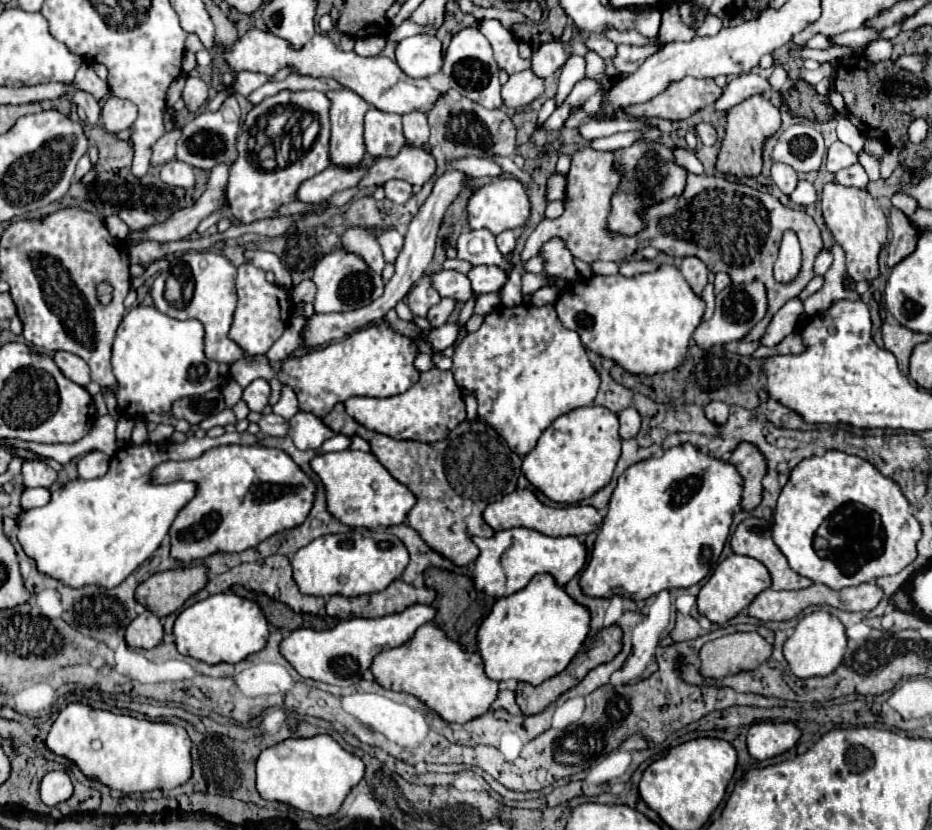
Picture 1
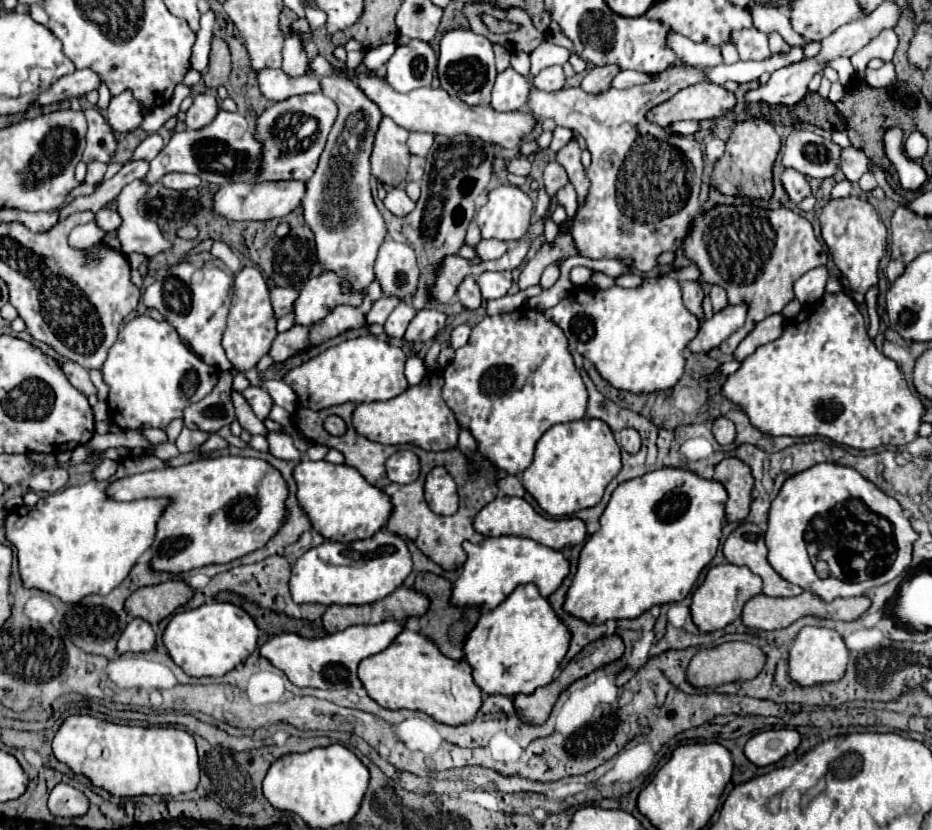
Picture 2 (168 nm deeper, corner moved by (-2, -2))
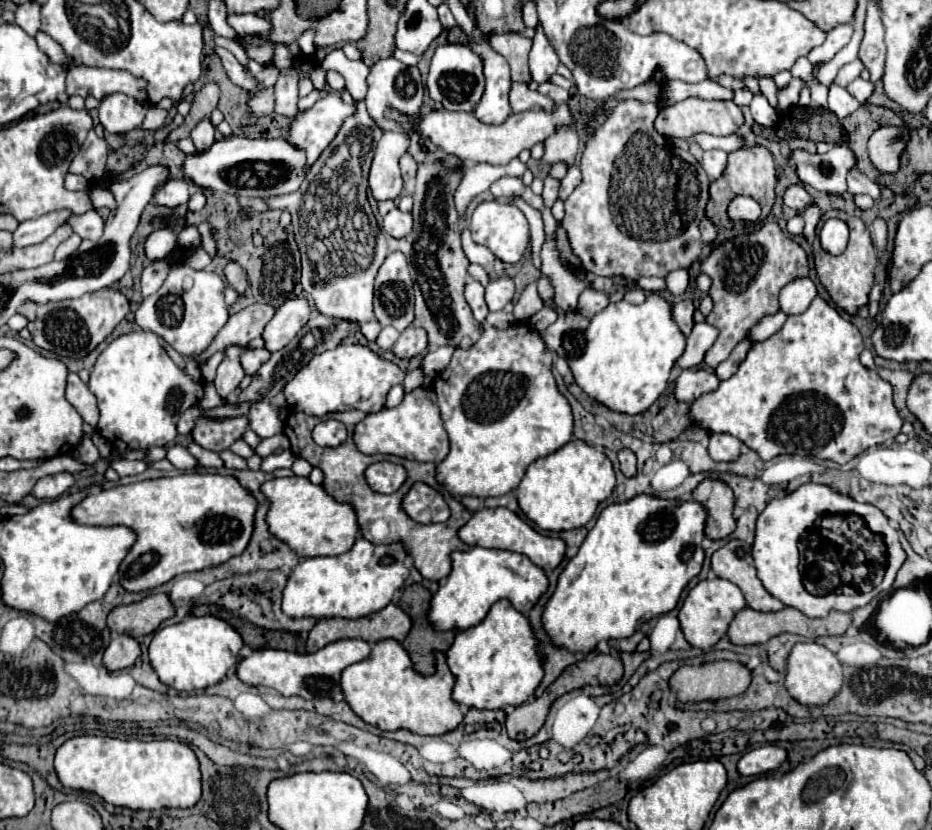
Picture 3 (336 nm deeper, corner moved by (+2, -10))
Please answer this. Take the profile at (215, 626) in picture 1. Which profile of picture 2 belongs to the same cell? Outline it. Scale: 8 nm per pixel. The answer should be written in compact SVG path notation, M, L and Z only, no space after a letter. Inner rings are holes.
M209 602L195 610L175 614L163 632L163 644L187 676L201 678L231 672L257 648L257 636L259 630L245 610L229 602Z

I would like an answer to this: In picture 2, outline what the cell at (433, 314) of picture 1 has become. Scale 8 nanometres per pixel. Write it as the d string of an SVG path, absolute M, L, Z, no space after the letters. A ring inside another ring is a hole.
M419 310L415 318L409 322L409 328L403 338L413 344L433 340L435 334L445 326L445 318L447 316L437 310Z

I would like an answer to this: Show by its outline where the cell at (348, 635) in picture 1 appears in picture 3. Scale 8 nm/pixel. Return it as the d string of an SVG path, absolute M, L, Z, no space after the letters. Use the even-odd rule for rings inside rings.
M347 638L327 644L325 648L313 652L313 654L297 654L287 650L255 650L249 658L241 660L237 666L237 676L241 682L251 686L265 686L273 688L283 696L301 696L309 700L317 698L341 698L341 672L355 664L365 660L371 654L371 642L363 638Z

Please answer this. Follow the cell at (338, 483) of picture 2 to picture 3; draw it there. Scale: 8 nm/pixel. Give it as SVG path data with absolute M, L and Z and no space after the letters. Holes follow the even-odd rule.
M307 476L273 478L261 486L271 500L267 514L269 530L287 542L299 556L339 556L349 552L359 536L357 512L351 504L337 502L323 484L313 484Z

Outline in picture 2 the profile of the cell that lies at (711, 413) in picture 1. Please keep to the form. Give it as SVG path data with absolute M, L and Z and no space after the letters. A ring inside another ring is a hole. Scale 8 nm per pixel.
M719 416L719 418L713 422L713 436L715 436L715 440L717 440L721 446L733 444L733 440L735 440L735 424L733 424L729 418Z

